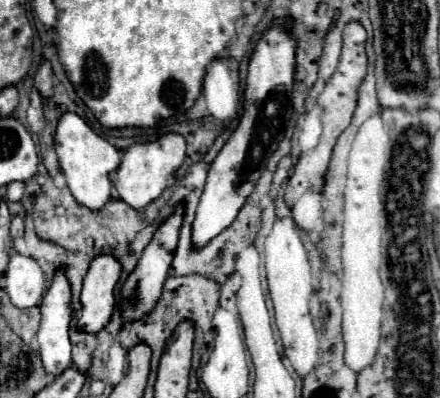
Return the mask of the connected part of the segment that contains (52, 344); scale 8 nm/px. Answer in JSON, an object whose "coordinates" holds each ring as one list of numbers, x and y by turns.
{"coordinates":[[65,265,57,267,55,277,47,293,43,295,41,303,41,327,37,331,37,343,39,343,39,353,45,365,45,371,59,375,71,365,71,339,69,339,69,323,73,317,73,301,71,301,71,285,65,275]]}

